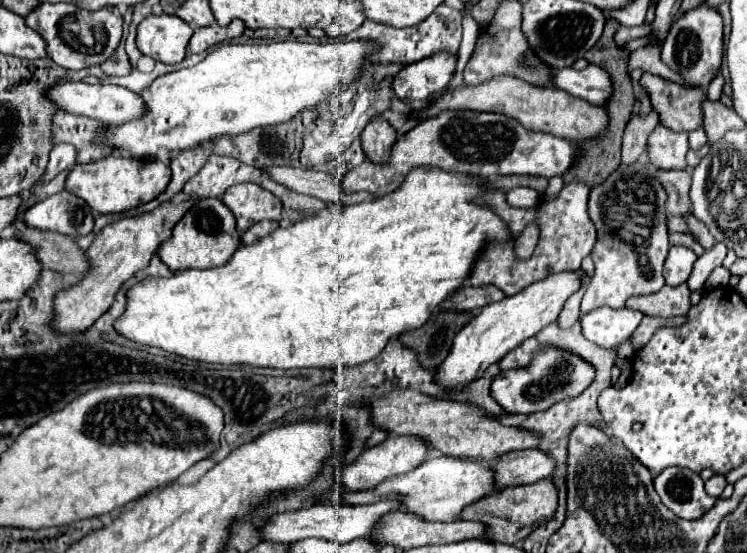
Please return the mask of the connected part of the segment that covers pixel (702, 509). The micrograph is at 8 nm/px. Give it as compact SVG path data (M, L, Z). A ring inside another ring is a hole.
M668 467L654 477L656 493L662 503L682 519L698 519L716 505L716 499L704 491L704 481L714 475L711 469L692 473L682 467Z

